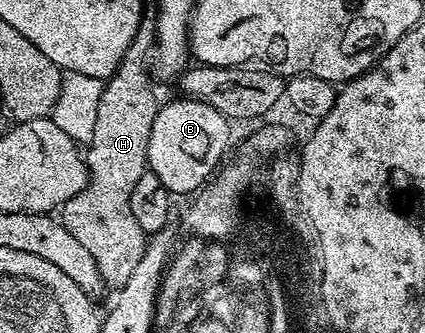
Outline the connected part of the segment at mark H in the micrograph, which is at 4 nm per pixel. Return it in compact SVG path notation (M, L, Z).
M141 16L138 31L126 49L122 63L104 81L102 99L98 99L98 120L94 123L94 139L86 146L88 182L74 199L62 206L62 222L94 257L105 286L119 287L130 279L138 259L142 259L146 235L130 211L130 195L138 179L148 169L150 127L156 118L158 100L152 90L150 72L152 52L156 46L156 19Z

